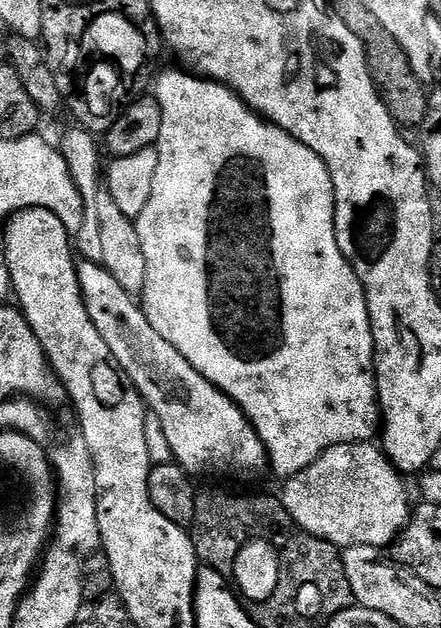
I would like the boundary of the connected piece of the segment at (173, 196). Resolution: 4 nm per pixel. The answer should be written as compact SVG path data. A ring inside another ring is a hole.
M184 69L179 70L164 72L161 70L154 83L154 97L162 109L162 133L155 146L157 171L154 173L154 183L150 192L150 199L146 202L146 207L142 209L141 215L134 219L136 228L138 229L138 237L142 241L142 254L146 257L146 285L144 286L144 294L142 296L142 306L146 317L150 321L150 325L154 325L155 331L163 339L170 341L170 345L174 345L174 349L178 349L178 353L182 353L182 357L186 357L186 361L190 361L190 365L194 365L194 369L198 369L198 373L202 373L202 377L206 377L206 381L210 381L218 390L229 395L239 405L240 412L251 421L253 429L256 430L258 437L264 442L271 474L276 474L280 478L280 481L287 481L292 475L302 473L302 469L306 469L318 457L322 457L322 453L326 453L326 449L330 449L339 443L367 443L375 440L378 432L381 430L382 412L380 409L380 398L376 395L376 342L372 336L372 326L370 325L370 313L366 305L366 297L364 296L364 290L360 284L359 277L346 261L342 249L338 249L338 237L336 236L336 226L334 225L334 217L336 216L334 185L332 184L330 173L322 161L322 157L318 157L318 153L314 153L314 149L306 149L306 145L302 145L302 141L290 137L290 133L278 129L274 124L268 122L268 120L260 118L251 107L248 107L240 100L240 96L235 91L231 91L228 87L224 87L212 79L206 79L195 73L189 73Z

